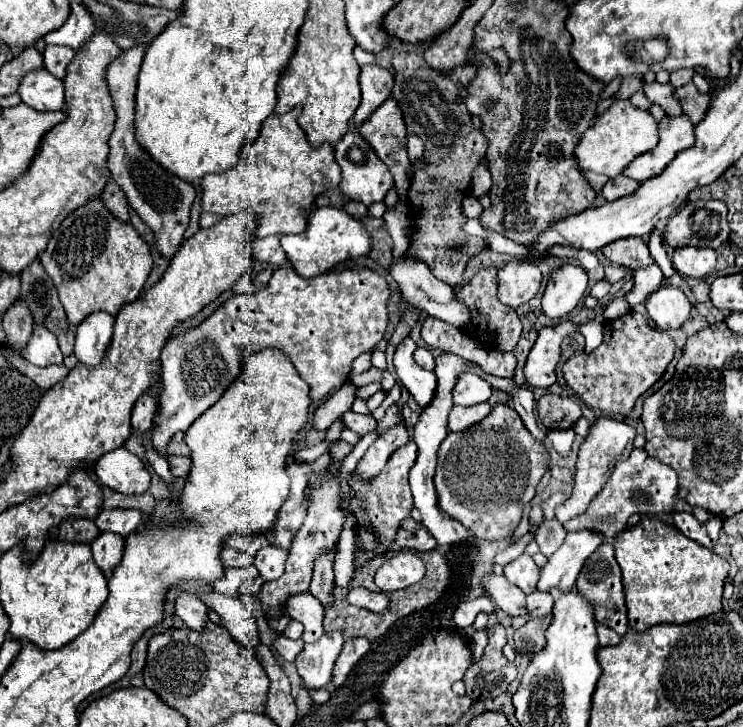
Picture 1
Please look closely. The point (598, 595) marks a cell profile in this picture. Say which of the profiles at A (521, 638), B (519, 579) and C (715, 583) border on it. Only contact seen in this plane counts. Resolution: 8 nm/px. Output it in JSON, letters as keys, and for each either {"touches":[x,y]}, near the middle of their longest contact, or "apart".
{"A":"apart","B":"apart","C":{"touches":[622,585]}}

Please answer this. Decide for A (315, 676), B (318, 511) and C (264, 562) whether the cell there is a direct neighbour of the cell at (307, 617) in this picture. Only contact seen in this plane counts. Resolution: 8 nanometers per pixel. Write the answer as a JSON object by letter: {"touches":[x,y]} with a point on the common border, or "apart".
{"A":{"touches":[314,641]},"B":{"touches":[294,595]},"C":"apart"}

